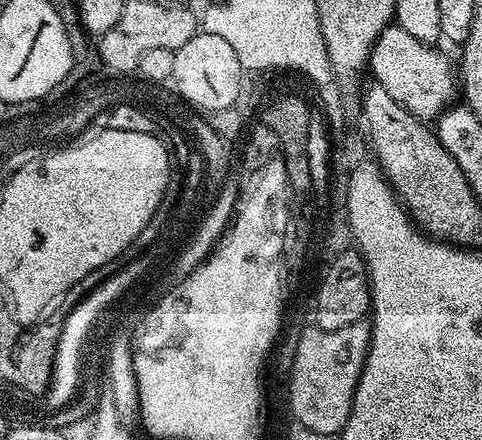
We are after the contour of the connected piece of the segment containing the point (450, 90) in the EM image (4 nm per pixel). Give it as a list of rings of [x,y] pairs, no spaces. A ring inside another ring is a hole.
[[[396,22],[377,36],[369,55],[368,71],[373,71],[372,79],[395,98],[403,108],[418,120],[432,121],[441,115],[446,108],[454,103],[453,95],[458,95],[459,80],[455,68],[449,65],[449,60],[437,48],[412,37]]]

